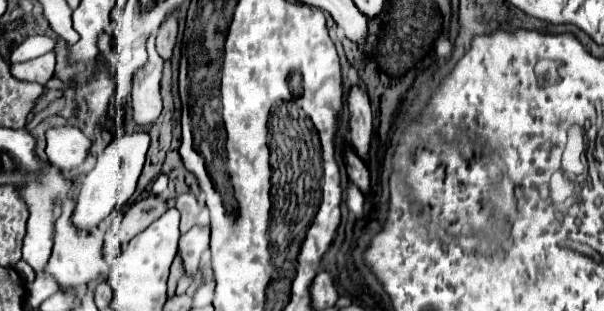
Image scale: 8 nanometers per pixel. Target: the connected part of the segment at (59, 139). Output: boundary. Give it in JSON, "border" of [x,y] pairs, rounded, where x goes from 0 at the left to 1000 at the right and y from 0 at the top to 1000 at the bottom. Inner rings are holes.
{"border":[[[119,402],[83,415],[76,428],[79,518],[103,550],[126,550],[146,505],[152,453]]]}

